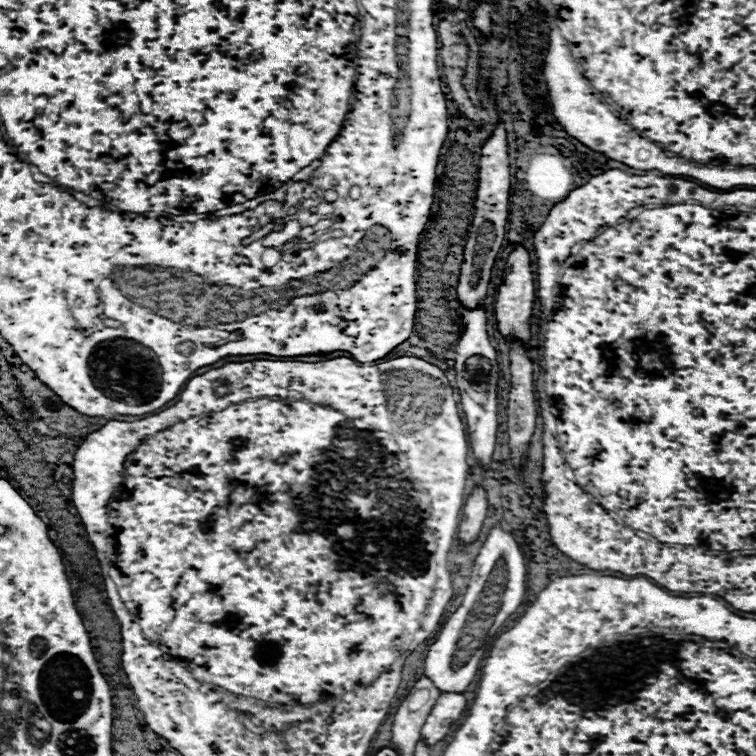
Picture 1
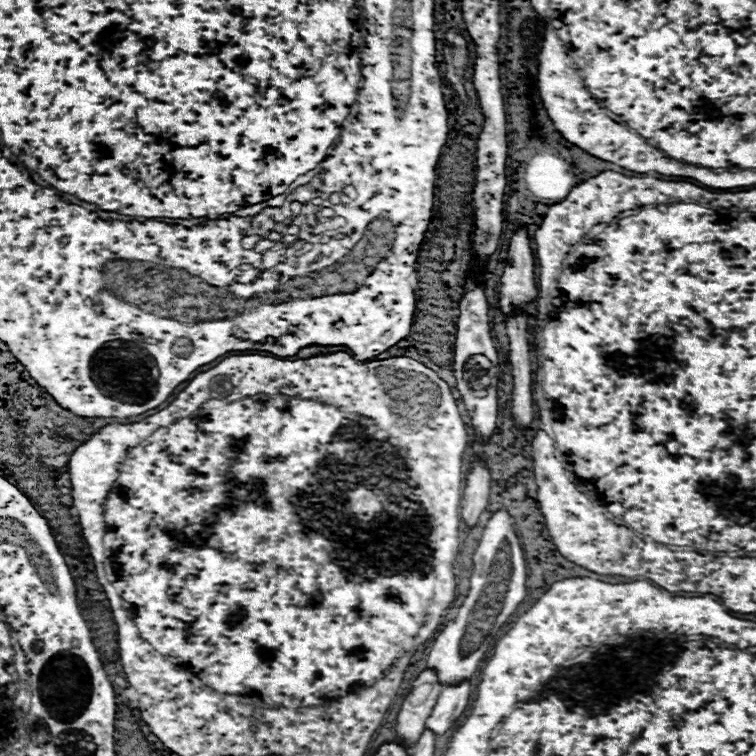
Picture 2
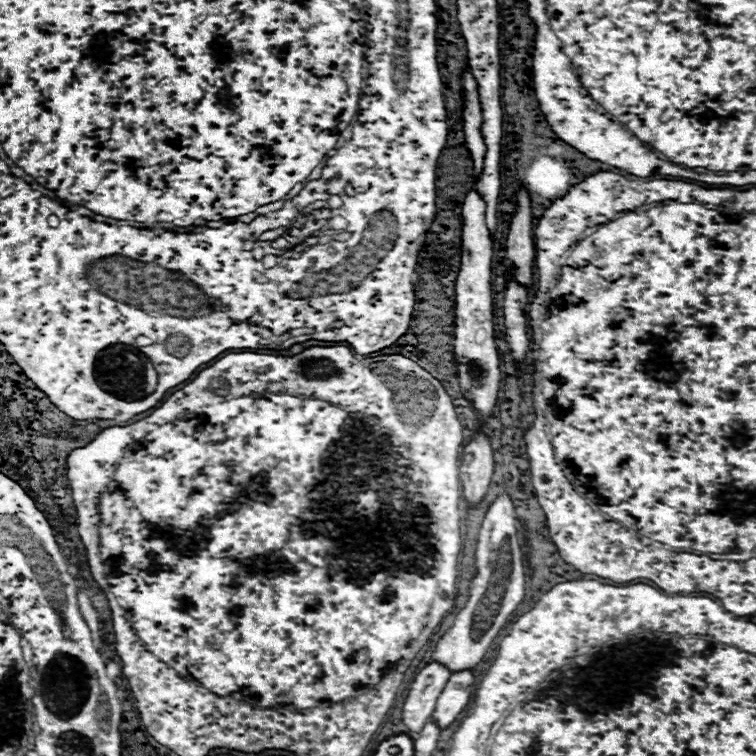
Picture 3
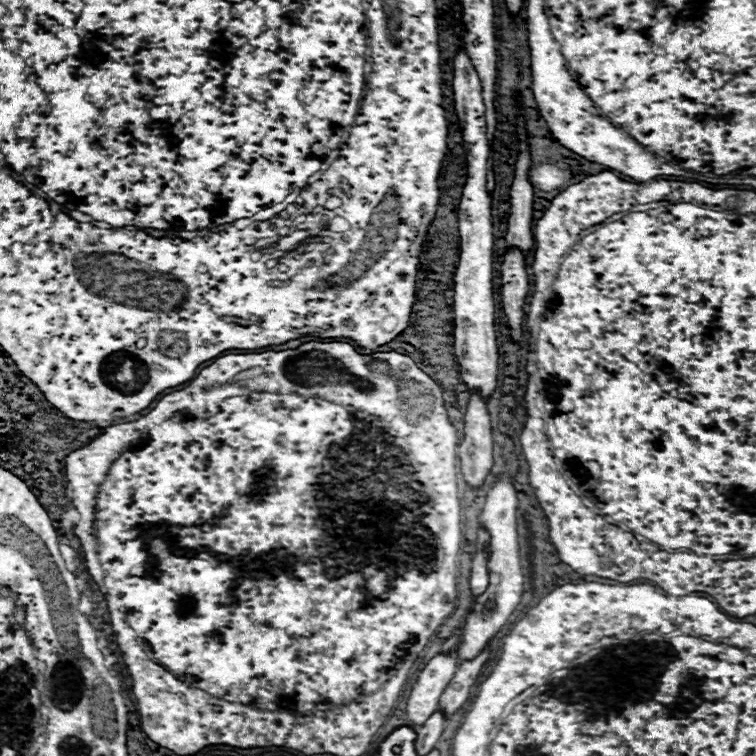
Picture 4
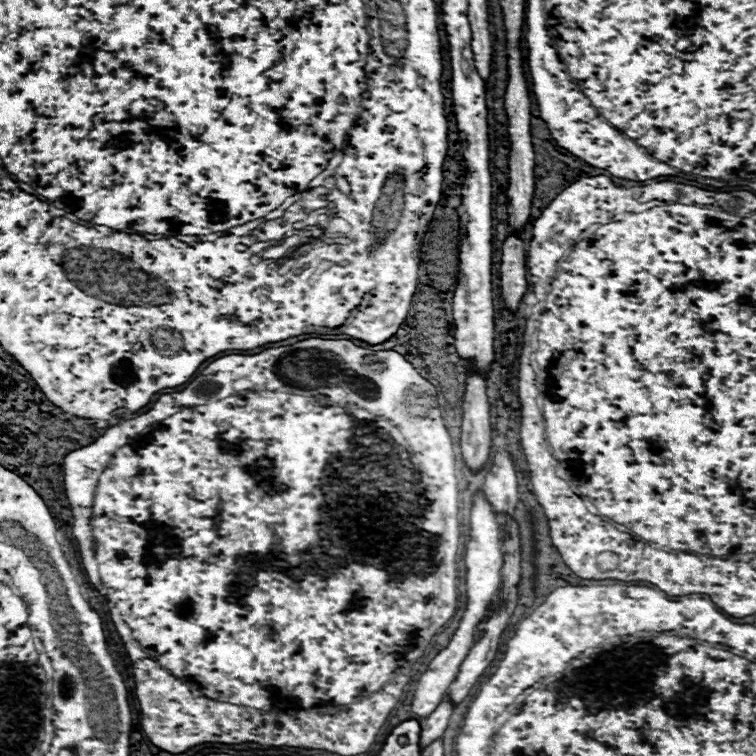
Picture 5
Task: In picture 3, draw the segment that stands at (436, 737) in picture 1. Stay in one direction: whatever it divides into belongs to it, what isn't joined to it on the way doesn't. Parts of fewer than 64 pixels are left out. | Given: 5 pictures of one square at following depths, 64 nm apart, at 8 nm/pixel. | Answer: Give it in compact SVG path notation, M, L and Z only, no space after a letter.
M472 670L456 672L456 674L450 676L442 696L438 696L434 716L430 718L430 720L434 720L438 724L440 730L448 728L458 718L458 714L466 708L466 704L470 702L472 684L474 684Z

